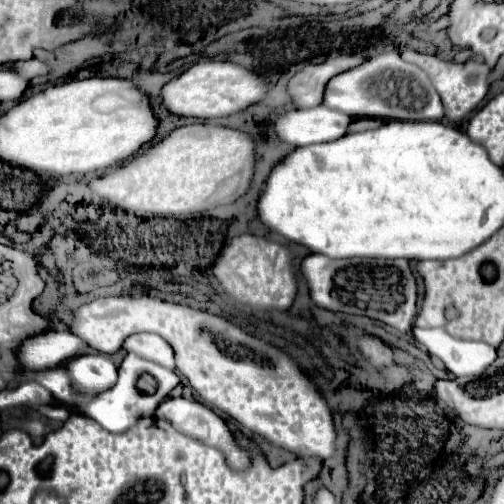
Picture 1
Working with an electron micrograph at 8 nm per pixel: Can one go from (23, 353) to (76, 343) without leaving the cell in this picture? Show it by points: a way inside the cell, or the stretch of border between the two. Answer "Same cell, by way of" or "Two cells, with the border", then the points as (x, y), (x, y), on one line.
Same cell, by way of (49, 349)

